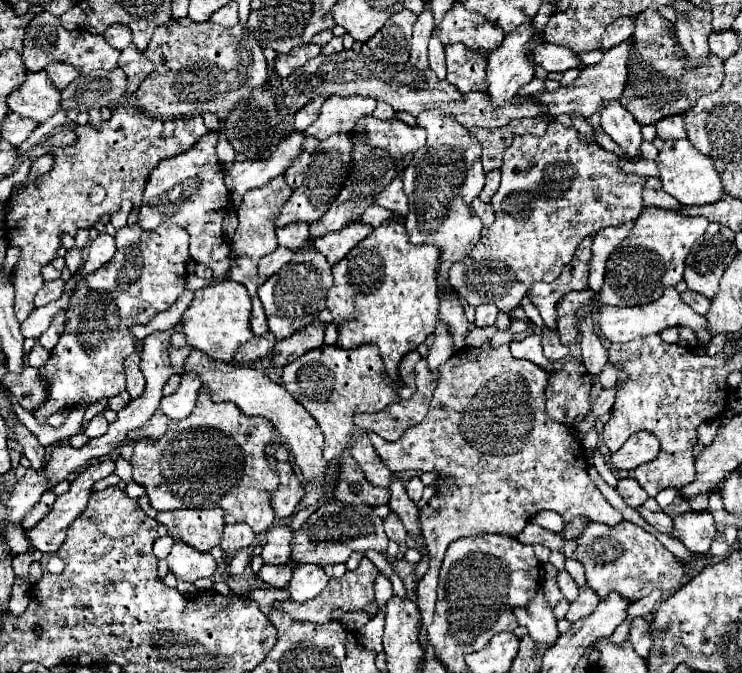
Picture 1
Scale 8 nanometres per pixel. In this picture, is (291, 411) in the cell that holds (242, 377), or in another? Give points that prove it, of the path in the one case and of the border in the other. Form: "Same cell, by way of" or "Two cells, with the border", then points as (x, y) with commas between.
Same cell, by way of (264, 398)

